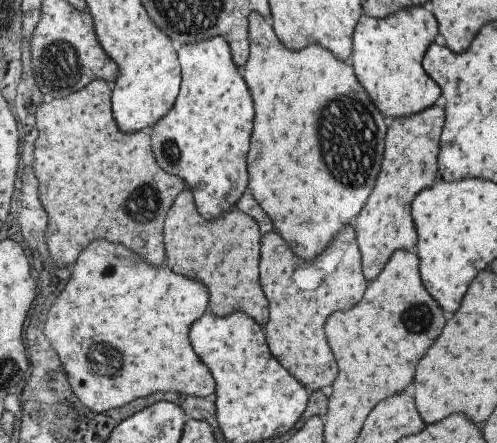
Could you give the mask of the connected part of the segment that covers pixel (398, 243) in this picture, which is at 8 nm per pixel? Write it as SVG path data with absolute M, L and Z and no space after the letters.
M435 104L414 115L389 120L385 134L385 154L381 162L381 172L373 186L371 196L355 218L355 240L361 252L361 266L365 280L373 280L385 266L393 250L409 251L415 246L414 222L409 216L411 201L429 187L437 176L436 156L443 126L443 110Z

